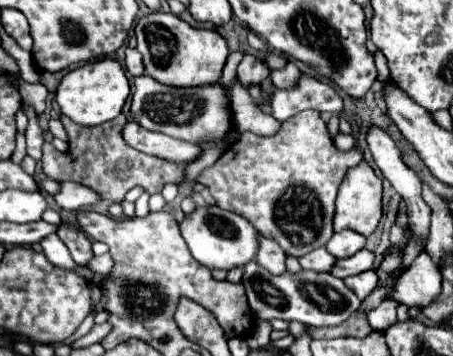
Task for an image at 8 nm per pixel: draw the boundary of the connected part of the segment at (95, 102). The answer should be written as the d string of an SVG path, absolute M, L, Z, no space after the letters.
M102 58L86 62L74 70L70 70L58 90L56 90L56 102L60 110L76 124L80 126L98 126L112 118L116 118L122 112L122 106L130 94L130 84L124 74L124 68L118 60Z

